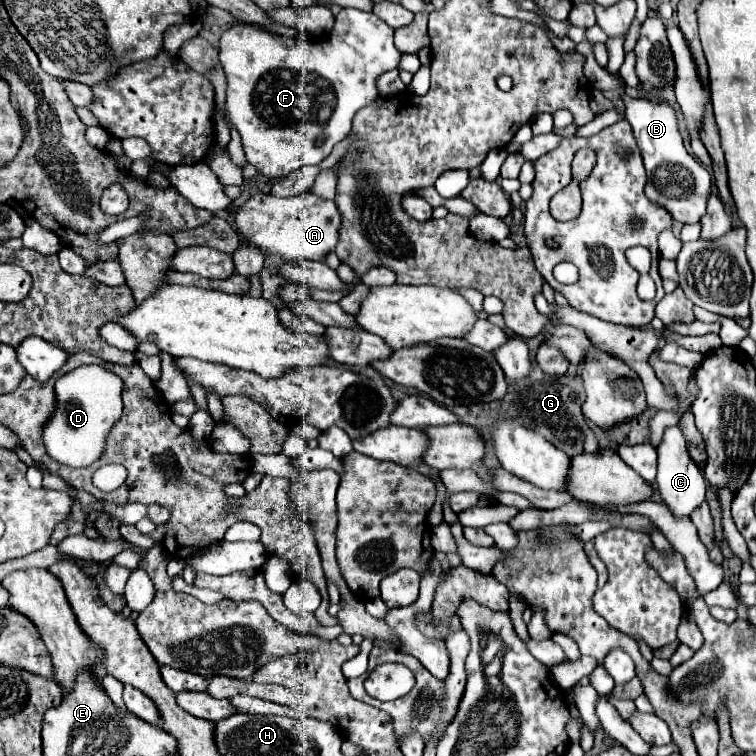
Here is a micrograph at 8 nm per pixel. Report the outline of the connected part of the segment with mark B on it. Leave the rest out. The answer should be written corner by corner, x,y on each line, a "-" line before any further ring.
625,97
625,107
627,109
623,119
631,123
637,147
643,157
645,173
647,173
645,195
649,197
649,201
667,209
675,221
697,223
707,209
707,199
711,193
711,175
697,159
693,159
685,151
677,127
675,109
667,101
651,101
643,97
637,99

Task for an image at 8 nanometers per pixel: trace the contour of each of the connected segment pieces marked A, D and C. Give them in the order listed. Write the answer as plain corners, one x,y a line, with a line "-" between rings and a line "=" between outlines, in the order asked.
259,191
237,211
235,223
241,239
251,241
265,253
269,251
287,261
323,261
325,255
337,245
341,215
333,201
319,199
311,191
289,199
263,195
=
89,365
83,367
83,371
75,369
71,377
59,377
55,383
57,411
43,429
47,453
55,461
69,467
87,467
95,463
103,453
109,429
121,417
121,389
123,381
115,373
103,369
101,365
=
677,425
665,429
663,441
657,447
657,455
659,455
659,471
657,471
655,481
657,481
657,489
663,497
663,503
677,517
689,517
705,501
707,487
705,487
705,479
703,479
699,465
695,465
695,461
687,453
687,443
685,443
683,431

